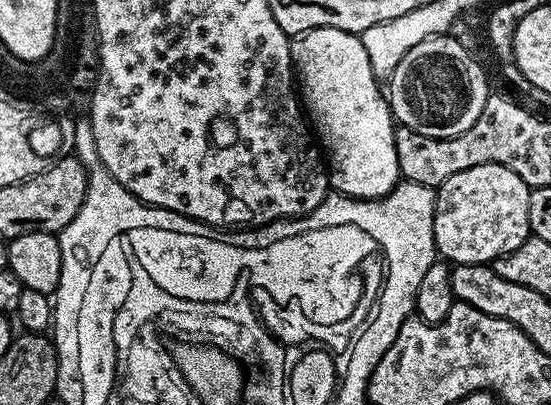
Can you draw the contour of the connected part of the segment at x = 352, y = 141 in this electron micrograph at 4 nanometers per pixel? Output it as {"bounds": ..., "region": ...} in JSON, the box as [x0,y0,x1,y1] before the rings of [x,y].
{"bounds":[290,27,400,199],"region":[[[331,27],[303,31],[290,44],[290,62],[300,88],[305,114],[328,156],[331,188],[337,194],[348,195],[352,199],[383,199],[400,182],[394,144],[396,120],[390,113],[383,88],[382,91],[378,88],[381,86],[379,80],[374,78],[372,65],[368,65],[368,53],[364,53],[361,38],[355,32]]]}

